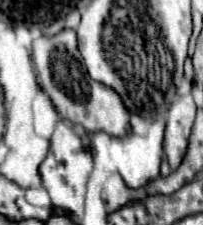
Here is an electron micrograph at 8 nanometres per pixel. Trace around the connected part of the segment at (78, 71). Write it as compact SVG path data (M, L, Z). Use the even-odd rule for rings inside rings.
M63 29L57 35L37 37L33 41L33 67L41 85L51 97L57 113L63 119L71 121L73 125L81 125L91 133L93 131L105 131L111 135L127 133L129 113L125 109L125 103L115 89L91 79L79 53L75 29Z

